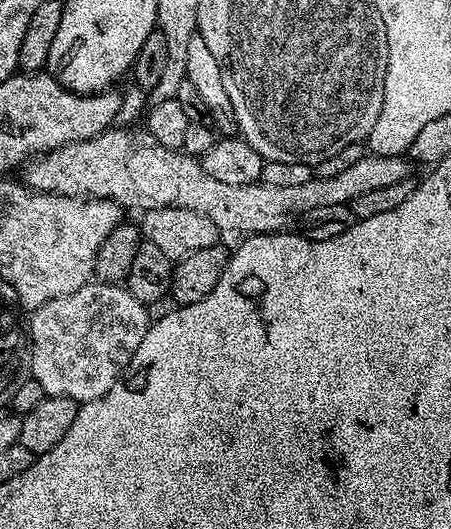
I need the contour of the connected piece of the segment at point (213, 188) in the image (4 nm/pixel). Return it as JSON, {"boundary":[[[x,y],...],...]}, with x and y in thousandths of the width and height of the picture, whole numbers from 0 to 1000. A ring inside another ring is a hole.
{"boundary":[[[246,242],[231,248],[222,257],[213,257],[204,265],[177,265],[162,268],[149,276],[135,276],[111,289],[78,297],[73,304],[55,316],[58,336],[53,335],[55,350],[64,352],[75,363],[118,363],[124,367],[149,367],[153,374],[237,374],[251,382],[259,382],[273,393],[306,397],[304,401],[322,401],[337,393],[364,393],[366,389],[388,389],[390,393],[417,393],[426,401],[443,401],[443,408],[461,408],[461,416],[470,416],[470,423],[479,423],[486,437],[501,439],[512,435],[525,446],[552,446],[557,442],[612,442],[632,437],[636,431],[650,429],[674,408],[674,401],[685,401],[692,393],[710,393],[725,386],[772,386],[780,378],[789,378],[789,371],[800,371],[816,363],[827,363],[840,355],[854,355],[867,348],[880,348],[882,342],[911,335],[914,321],[909,321],[911,308],[891,295],[805,295],[798,302],[789,302],[789,310],[778,310],[774,318],[763,318],[763,325],[752,325],[747,333],[718,333],[707,336],[690,333],[683,348],[663,348],[643,352],[641,355],[610,355],[603,348],[585,348],[579,340],[561,344],[559,348],[494,348],[490,340],[479,340],[470,333],[461,333],[461,325],[452,325],[446,304],[437,297],[424,295],[404,284],[375,284],[355,272],[346,272],[346,265],[337,265],[337,257],[322,250],[308,250],[297,242]]]}

